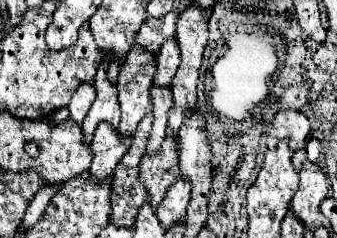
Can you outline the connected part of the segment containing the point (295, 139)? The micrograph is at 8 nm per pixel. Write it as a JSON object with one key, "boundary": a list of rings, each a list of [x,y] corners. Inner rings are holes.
{"boundary":[[[286,109],[280,111],[272,121],[270,135],[276,139],[284,139],[292,151],[306,149],[306,139],[310,133],[310,121],[302,111]]]}

